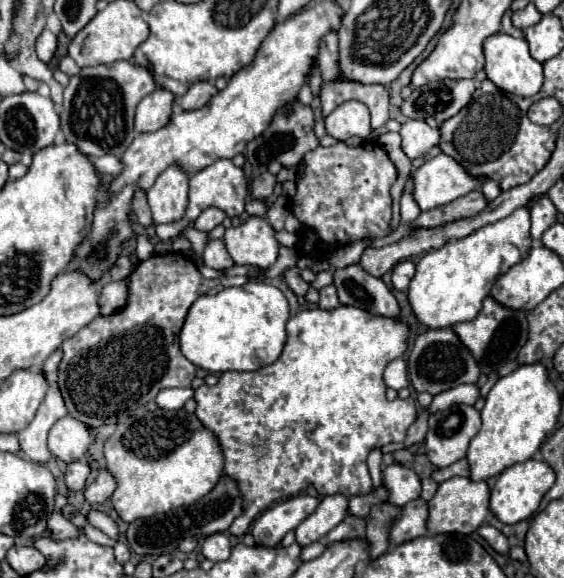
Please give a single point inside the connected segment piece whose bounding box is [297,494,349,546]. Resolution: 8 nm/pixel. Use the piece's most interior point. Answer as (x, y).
(332, 509)

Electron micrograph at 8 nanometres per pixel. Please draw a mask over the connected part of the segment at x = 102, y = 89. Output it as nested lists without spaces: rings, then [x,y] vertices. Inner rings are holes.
[[[113,62],[95,68],[83,68],[71,78],[65,88],[65,102],[61,112],[61,130],[65,140],[75,144],[85,156],[121,156],[135,138],[133,116],[135,106],[157,88],[151,72],[133,62]]]

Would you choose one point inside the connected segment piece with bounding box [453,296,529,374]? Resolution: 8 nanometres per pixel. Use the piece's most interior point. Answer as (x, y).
(496, 336)

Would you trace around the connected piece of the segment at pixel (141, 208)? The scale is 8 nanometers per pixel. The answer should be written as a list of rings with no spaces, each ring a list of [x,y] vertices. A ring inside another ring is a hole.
[[[141,190],[135,194],[133,214],[135,214],[135,220],[137,220],[143,228],[149,228],[149,226],[153,224],[153,220],[151,220],[151,210],[149,210],[149,204],[147,204],[147,198],[145,198],[145,192],[141,192]]]

